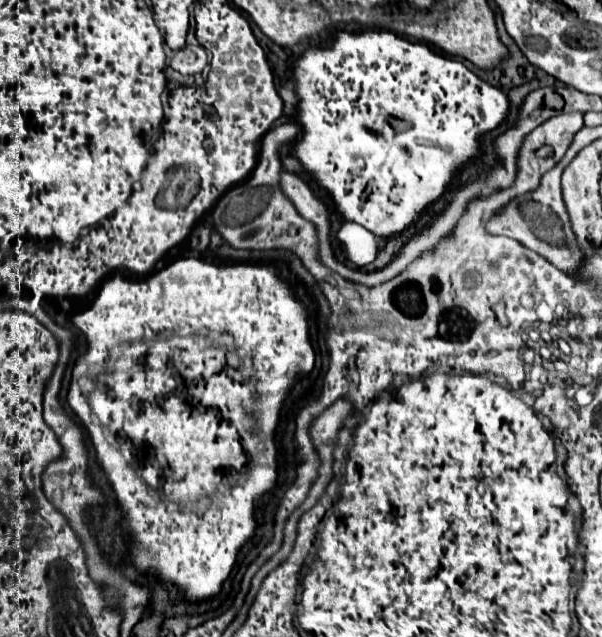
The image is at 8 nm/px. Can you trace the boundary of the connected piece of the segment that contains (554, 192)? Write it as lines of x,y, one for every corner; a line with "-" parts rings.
559,162
553,170
549,170
543,176
539,190
535,190
531,194
525,194
525,196
519,196
513,202
509,202
507,208
501,214
497,214
489,220
487,230
491,234
503,234
507,238
517,240
525,248
543,256
547,262
551,262
561,272
569,270
569,274
575,276
575,274
579,274
577,270
583,268
581,266
583,252
581,252
581,248
577,248
579,242
573,234
571,220
569,220
569,214
567,214
567,208
565,208
565,202
563,202
561,174
563,174
563,168
561,168
561,162

